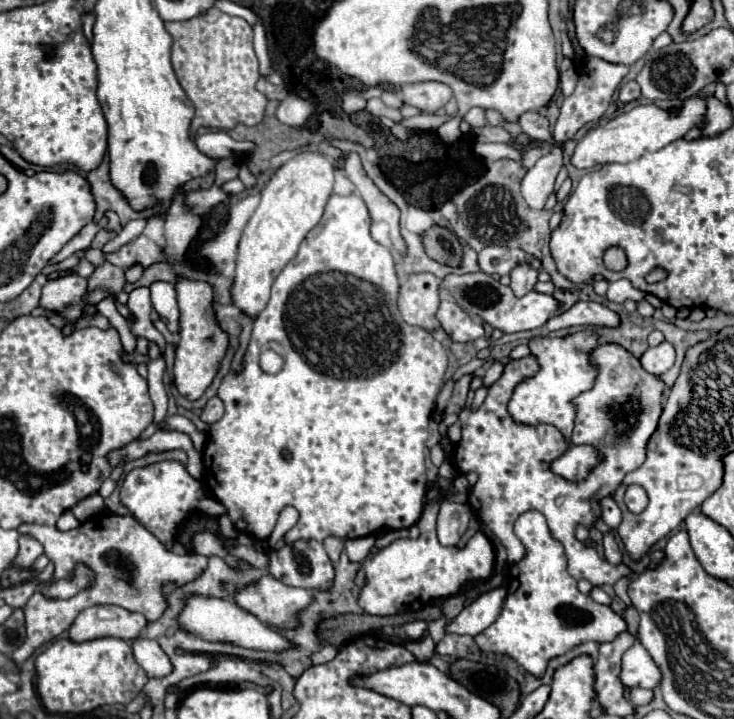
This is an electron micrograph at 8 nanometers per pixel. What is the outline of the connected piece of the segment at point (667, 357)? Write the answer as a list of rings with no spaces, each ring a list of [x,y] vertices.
[[[661,342],[655,348],[647,348],[641,354],[639,362],[641,362],[641,366],[649,374],[661,376],[661,374],[665,374],[673,366],[673,362],[675,362],[675,350],[673,350],[673,346],[669,342]]]

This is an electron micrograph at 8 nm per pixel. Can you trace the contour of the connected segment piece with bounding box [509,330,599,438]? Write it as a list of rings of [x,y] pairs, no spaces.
[[[591,330],[577,332],[567,338],[533,338],[529,342],[531,354],[537,356],[541,370],[521,382],[513,398],[509,402],[509,412],[515,418],[515,422],[521,424],[553,424],[557,426],[565,438],[571,436],[573,430],[573,418],[575,418],[575,408],[571,400],[589,390],[593,386],[593,380],[597,376],[597,370],[589,364],[589,352],[597,346],[597,336]]]

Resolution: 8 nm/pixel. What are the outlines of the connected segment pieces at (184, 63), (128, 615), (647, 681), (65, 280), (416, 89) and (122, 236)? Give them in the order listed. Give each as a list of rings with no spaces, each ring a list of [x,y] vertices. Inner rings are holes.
[[[217,8],[205,10],[187,22],[165,22],[173,38],[171,64],[189,100],[195,104],[193,132],[201,126],[231,130],[237,124],[261,122],[267,98],[255,84],[261,78],[259,60],[253,50],[253,30],[243,18],[233,18]]]
[[[91,606],[85,608],[69,628],[73,642],[87,642],[95,638],[121,638],[135,640],[147,626],[147,618],[137,612],[129,612],[121,606]]]
[[[635,642],[625,654],[623,654],[623,670],[621,670],[621,682],[627,688],[649,688],[661,684],[661,670],[655,666],[655,660],[647,650],[641,646],[641,642]]]
[[[77,272],[59,276],[55,280],[49,280],[41,294],[41,306],[47,310],[53,310],[61,318],[69,322],[69,326],[63,326],[63,334],[75,332],[75,322],[83,314],[97,314],[95,304],[87,304],[87,278],[79,276]]]
[[[417,82],[401,88],[401,98],[405,104],[417,106],[423,112],[435,112],[449,102],[453,90],[443,82]]]
[[[137,219],[129,221],[122,229],[122,231],[110,242],[103,247],[104,254],[115,252],[122,245],[129,243],[137,236],[143,233],[147,221],[145,219]]]

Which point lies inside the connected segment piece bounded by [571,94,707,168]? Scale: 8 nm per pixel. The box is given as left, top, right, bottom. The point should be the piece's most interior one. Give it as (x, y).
(641, 129)

